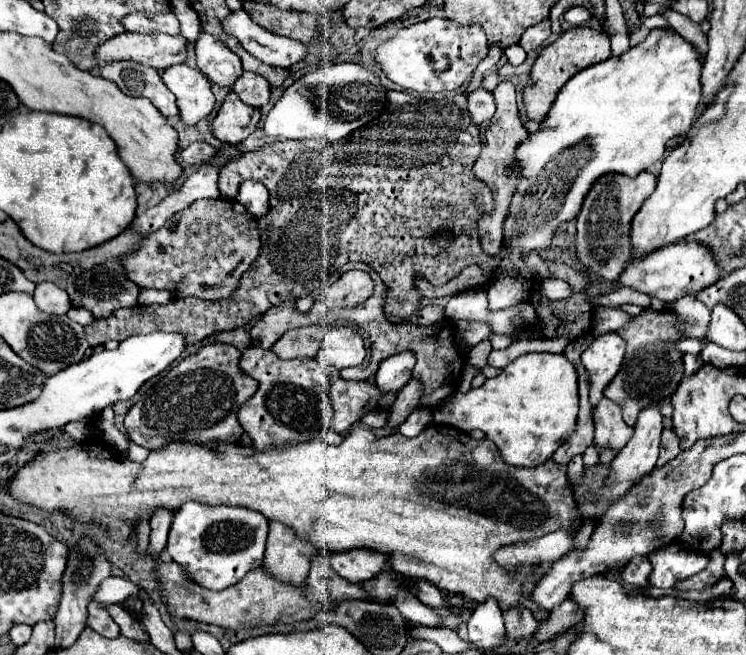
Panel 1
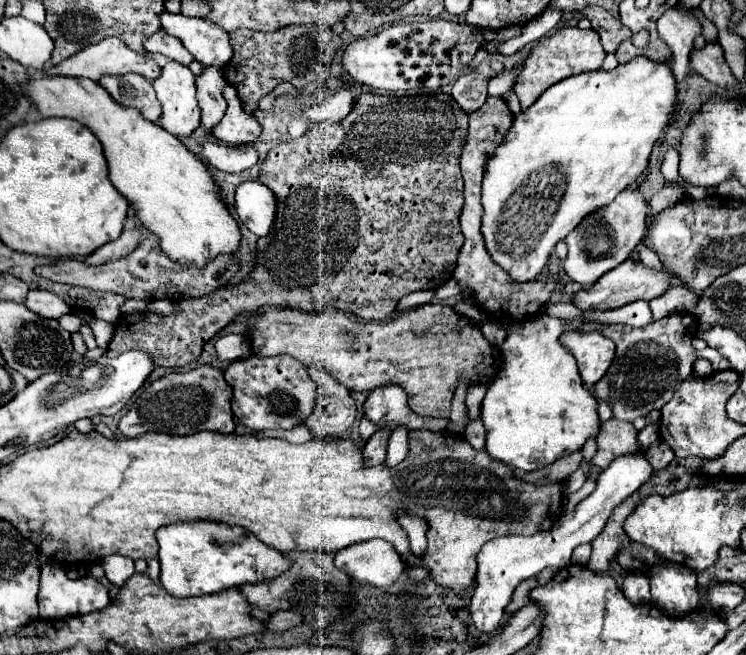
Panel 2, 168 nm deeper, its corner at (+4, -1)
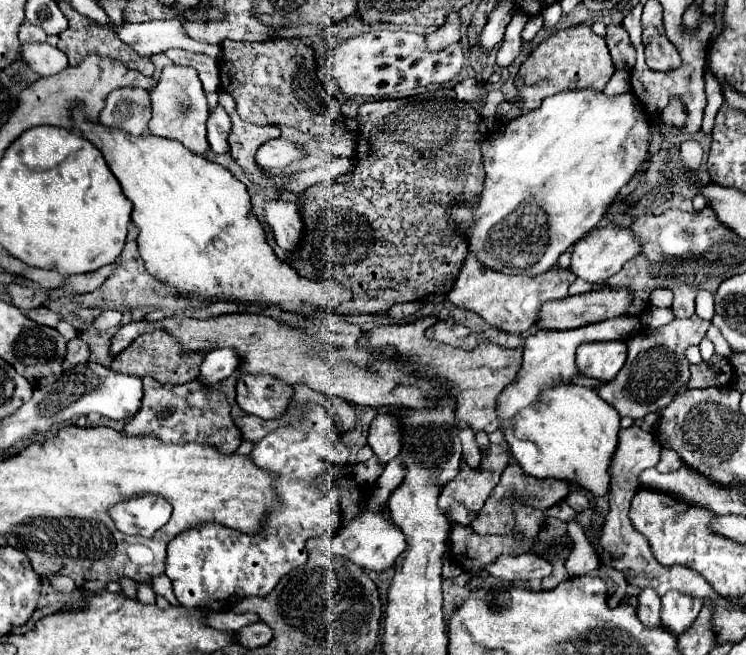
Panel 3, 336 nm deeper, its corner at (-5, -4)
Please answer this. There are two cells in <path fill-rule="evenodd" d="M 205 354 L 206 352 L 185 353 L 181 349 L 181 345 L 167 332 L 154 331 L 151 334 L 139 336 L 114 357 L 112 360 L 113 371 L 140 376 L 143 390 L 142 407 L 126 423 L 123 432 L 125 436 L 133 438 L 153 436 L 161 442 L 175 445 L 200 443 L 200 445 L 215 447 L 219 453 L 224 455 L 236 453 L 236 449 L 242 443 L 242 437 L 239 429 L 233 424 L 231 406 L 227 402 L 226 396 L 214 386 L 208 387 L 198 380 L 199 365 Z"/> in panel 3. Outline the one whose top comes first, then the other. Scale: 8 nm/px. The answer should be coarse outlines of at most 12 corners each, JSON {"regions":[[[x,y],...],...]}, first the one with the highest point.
{"regions":[[[163,331],[139,336],[113,371],[183,385],[206,352],[185,353]],[[140,377],[127,437],[200,443],[224,455],[242,437],[226,396],[199,380]]]}

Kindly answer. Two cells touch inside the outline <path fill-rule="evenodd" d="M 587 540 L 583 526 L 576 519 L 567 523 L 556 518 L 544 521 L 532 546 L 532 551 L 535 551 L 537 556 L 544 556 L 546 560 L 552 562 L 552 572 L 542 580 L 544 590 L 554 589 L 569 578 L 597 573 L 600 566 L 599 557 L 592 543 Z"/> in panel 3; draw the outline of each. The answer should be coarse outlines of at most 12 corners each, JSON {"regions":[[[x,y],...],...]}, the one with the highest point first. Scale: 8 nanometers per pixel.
{"regions":[[[544,521],[532,546],[552,562],[544,590],[569,579],[566,559],[574,541],[568,523]],[[576,519],[567,521],[574,541],[566,559],[569,578],[597,573],[596,549]]]}

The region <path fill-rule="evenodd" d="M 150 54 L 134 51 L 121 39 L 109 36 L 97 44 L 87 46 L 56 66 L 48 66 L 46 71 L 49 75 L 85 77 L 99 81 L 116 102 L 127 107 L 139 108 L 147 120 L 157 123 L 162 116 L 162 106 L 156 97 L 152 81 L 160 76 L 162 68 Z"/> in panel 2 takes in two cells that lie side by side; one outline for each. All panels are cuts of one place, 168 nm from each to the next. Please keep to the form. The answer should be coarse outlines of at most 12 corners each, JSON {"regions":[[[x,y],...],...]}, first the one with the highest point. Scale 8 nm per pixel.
{"regions":[[[109,36],[56,66],[49,75],[85,77],[136,73],[160,76],[151,53]],[[136,73],[104,75],[100,85],[119,104],[157,123],[162,106],[152,81]]]}

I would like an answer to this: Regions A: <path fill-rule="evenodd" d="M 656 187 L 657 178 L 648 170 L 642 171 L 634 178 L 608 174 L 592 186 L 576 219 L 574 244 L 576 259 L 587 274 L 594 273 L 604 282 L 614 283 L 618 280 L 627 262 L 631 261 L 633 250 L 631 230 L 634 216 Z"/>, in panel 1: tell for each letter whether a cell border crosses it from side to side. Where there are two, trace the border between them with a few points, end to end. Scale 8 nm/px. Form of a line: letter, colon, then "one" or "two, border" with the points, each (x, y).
A: one

